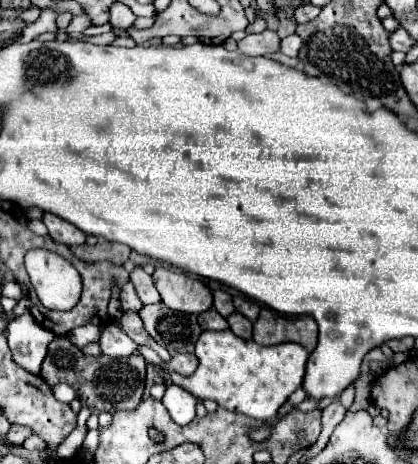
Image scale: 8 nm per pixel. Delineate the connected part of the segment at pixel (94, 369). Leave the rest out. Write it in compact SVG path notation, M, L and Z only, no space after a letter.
M55 337L49 343L47 357L41 367L41 377L49 385L57 383L67 383L71 385L79 399L91 409L91 411L117 411L117 409L127 409L133 411L141 403L143 389L145 389L145 359L139 353L133 353L129 357L87 357L83 355L67 337Z

